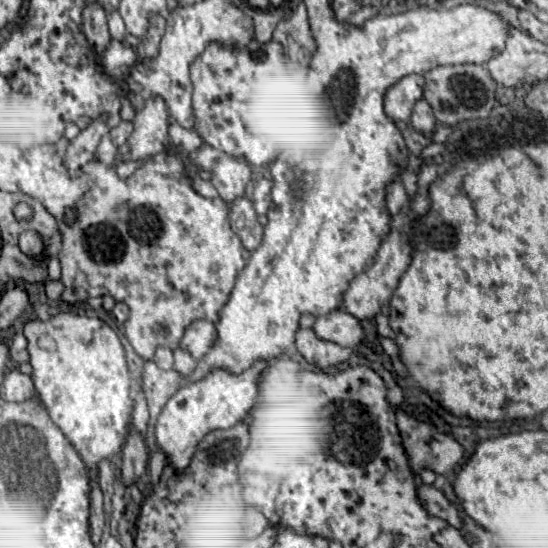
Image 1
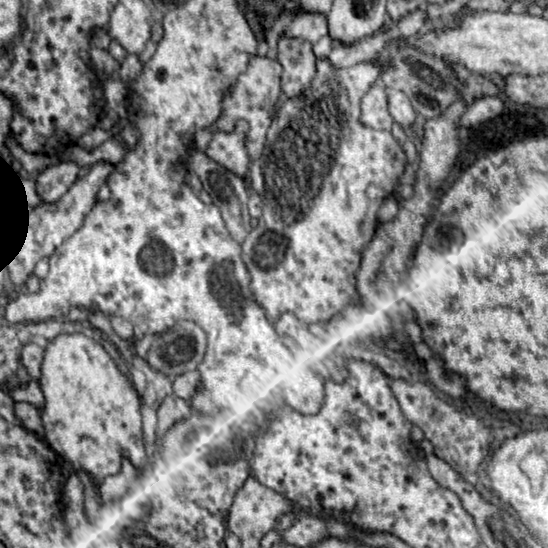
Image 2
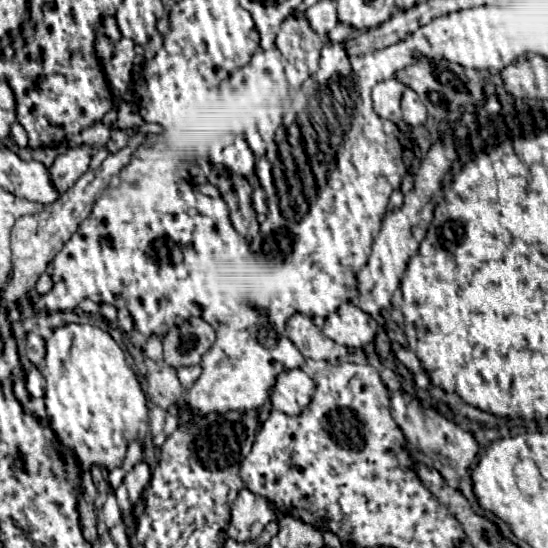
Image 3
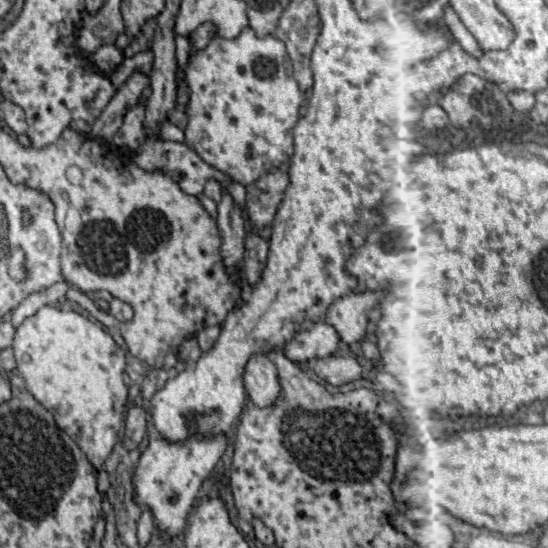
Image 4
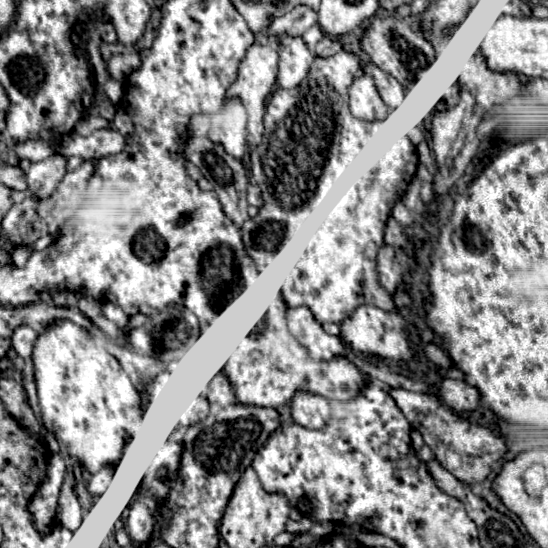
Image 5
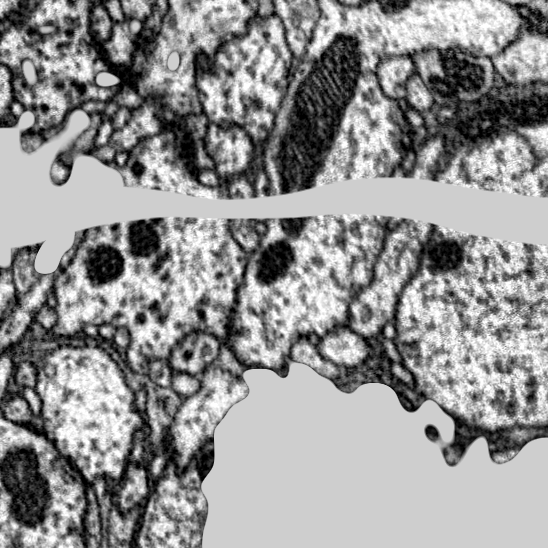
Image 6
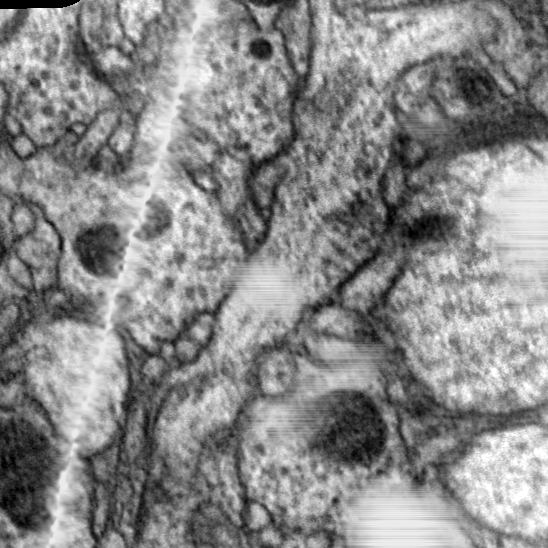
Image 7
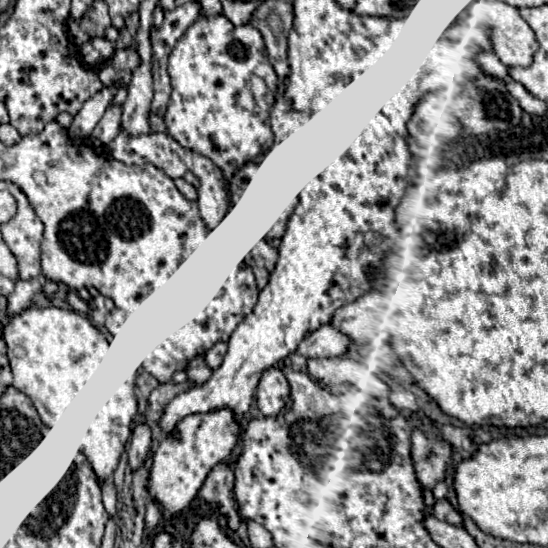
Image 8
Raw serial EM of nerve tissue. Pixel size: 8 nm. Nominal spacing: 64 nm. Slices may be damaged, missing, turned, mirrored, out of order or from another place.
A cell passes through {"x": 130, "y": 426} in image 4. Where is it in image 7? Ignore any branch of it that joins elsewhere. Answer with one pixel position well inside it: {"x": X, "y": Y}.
{"x": 135, "y": 434}

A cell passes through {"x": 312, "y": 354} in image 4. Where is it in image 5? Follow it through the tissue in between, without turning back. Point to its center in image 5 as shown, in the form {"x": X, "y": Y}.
{"x": 371, "y": 331}

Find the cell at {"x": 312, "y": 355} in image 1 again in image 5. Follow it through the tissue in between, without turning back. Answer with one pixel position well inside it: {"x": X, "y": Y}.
{"x": 304, "y": 325}

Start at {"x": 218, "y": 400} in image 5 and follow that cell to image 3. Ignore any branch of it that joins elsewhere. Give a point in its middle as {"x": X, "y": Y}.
{"x": 188, "y": 375}

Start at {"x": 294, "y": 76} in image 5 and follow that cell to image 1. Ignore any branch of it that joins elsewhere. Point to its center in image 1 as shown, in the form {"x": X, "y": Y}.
{"x": 294, "y": 33}

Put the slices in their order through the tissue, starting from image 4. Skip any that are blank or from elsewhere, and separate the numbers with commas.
4, 8, 7, 1, 6, 3, 2, 5

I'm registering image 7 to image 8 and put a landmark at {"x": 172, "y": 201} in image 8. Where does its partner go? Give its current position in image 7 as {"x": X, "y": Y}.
{"x": 190, "y": 197}

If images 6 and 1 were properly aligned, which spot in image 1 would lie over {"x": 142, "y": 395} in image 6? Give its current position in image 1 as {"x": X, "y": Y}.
{"x": 143, "y": 377}

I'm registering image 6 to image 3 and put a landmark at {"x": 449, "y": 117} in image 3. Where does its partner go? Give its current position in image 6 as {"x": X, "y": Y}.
{"x": 450, "y": 101}

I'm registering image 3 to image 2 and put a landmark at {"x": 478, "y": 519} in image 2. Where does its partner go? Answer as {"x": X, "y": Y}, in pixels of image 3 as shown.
{"x": 471, "y": 524}

